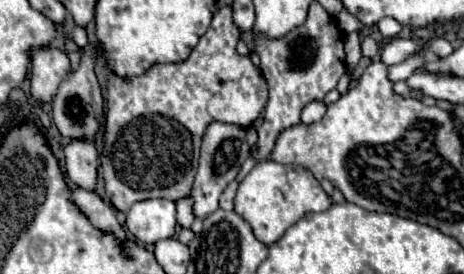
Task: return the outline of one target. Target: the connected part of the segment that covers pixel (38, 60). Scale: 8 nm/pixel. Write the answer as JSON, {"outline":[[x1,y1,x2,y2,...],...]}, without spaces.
{"outline":[[35,49,31,55,31,97,39,103,51,103,59,83,71,71,69,57,59,49]]}

